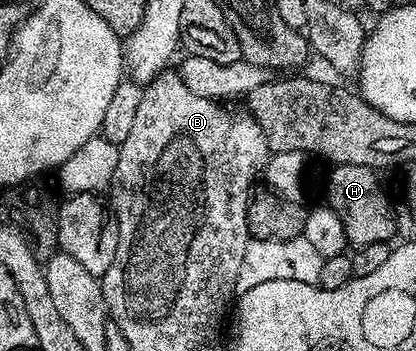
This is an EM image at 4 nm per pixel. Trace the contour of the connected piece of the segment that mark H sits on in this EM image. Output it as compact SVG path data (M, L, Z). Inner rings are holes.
M335 164L327 174L326 205L340 218L348 243L358 248L365 244L391 242L397 234L397 210L387 199L374 169L357 164Z

